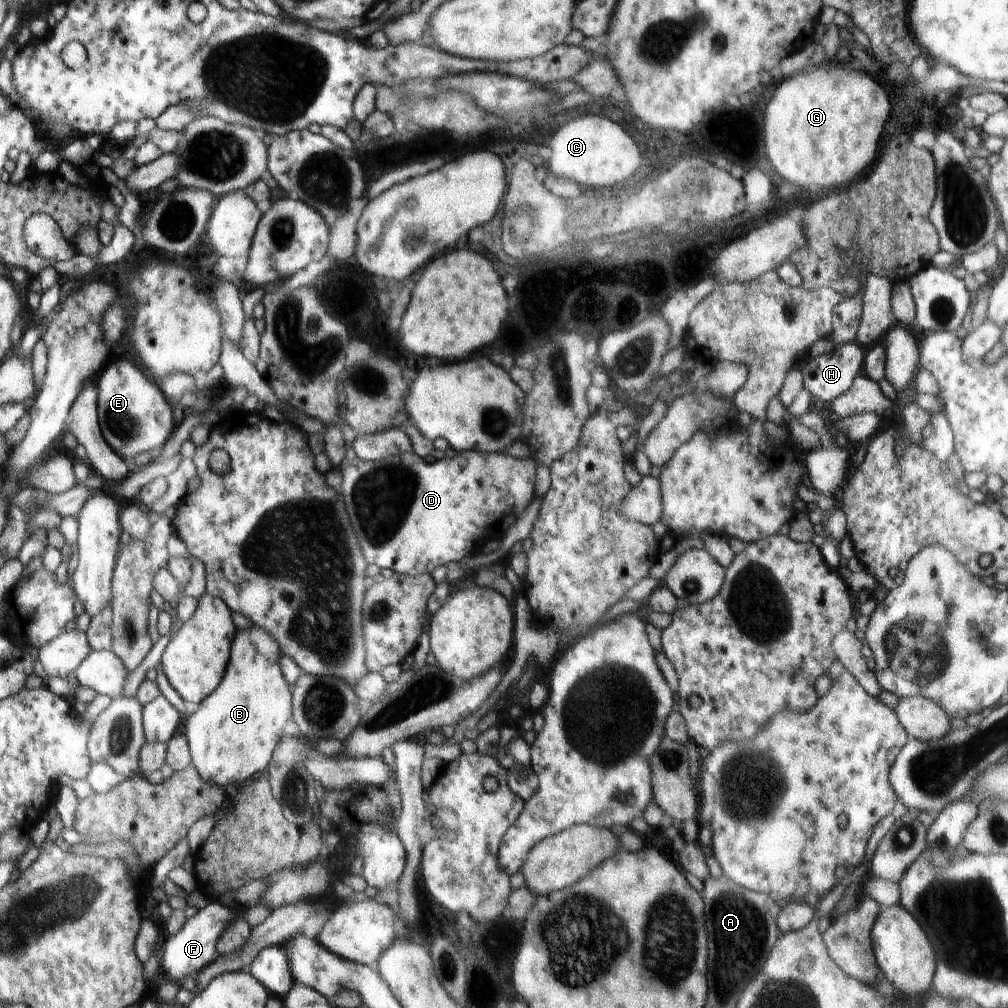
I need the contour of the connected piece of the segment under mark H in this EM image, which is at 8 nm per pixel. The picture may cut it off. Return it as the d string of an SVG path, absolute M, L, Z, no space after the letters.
M855 343L836 344L828 354L811 359L802 367L803 383L816 399L832 402L862 374L864 352Z

